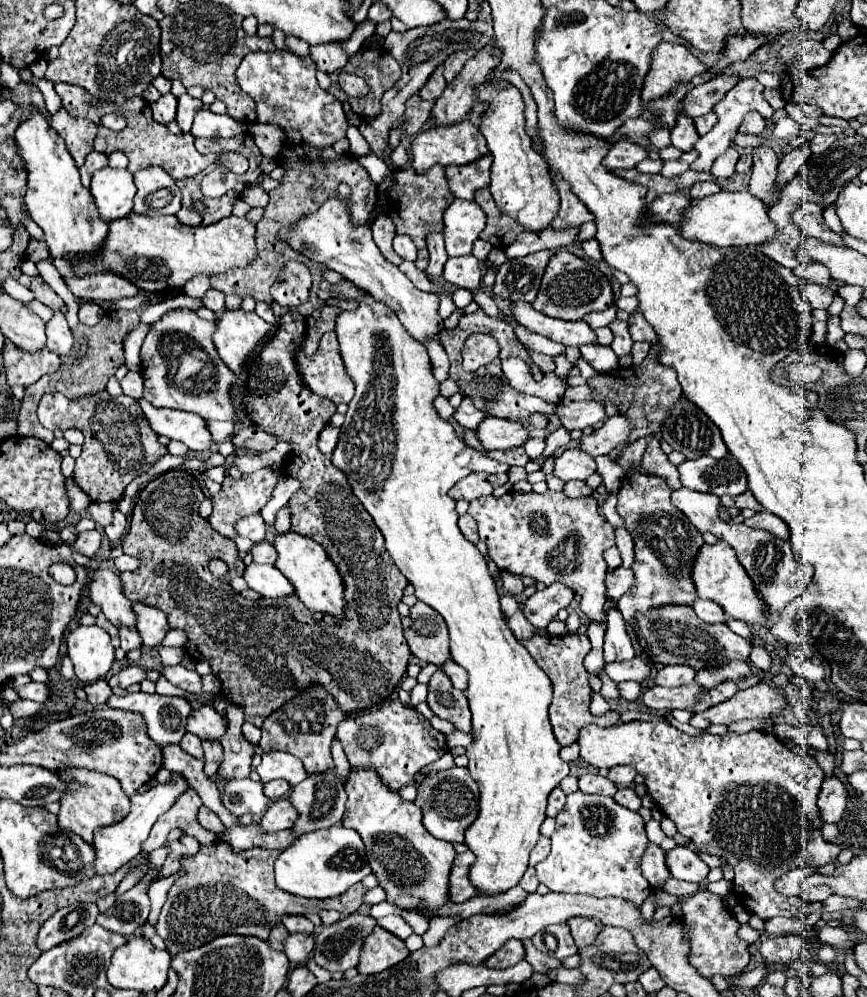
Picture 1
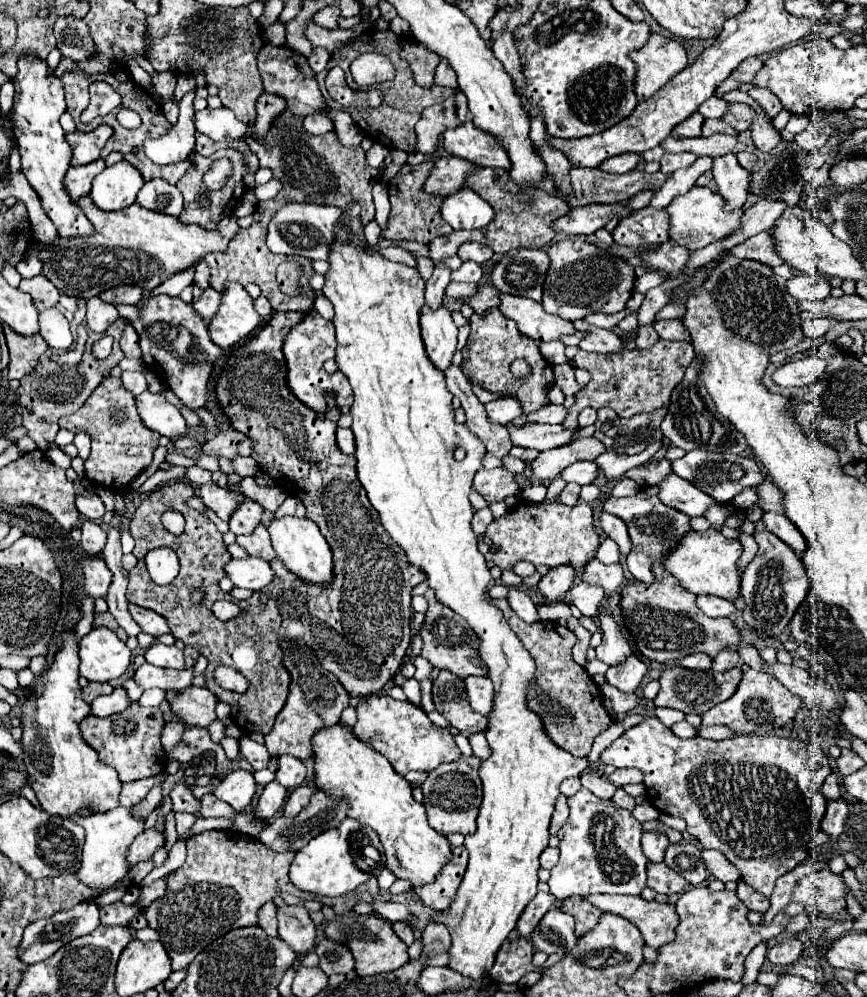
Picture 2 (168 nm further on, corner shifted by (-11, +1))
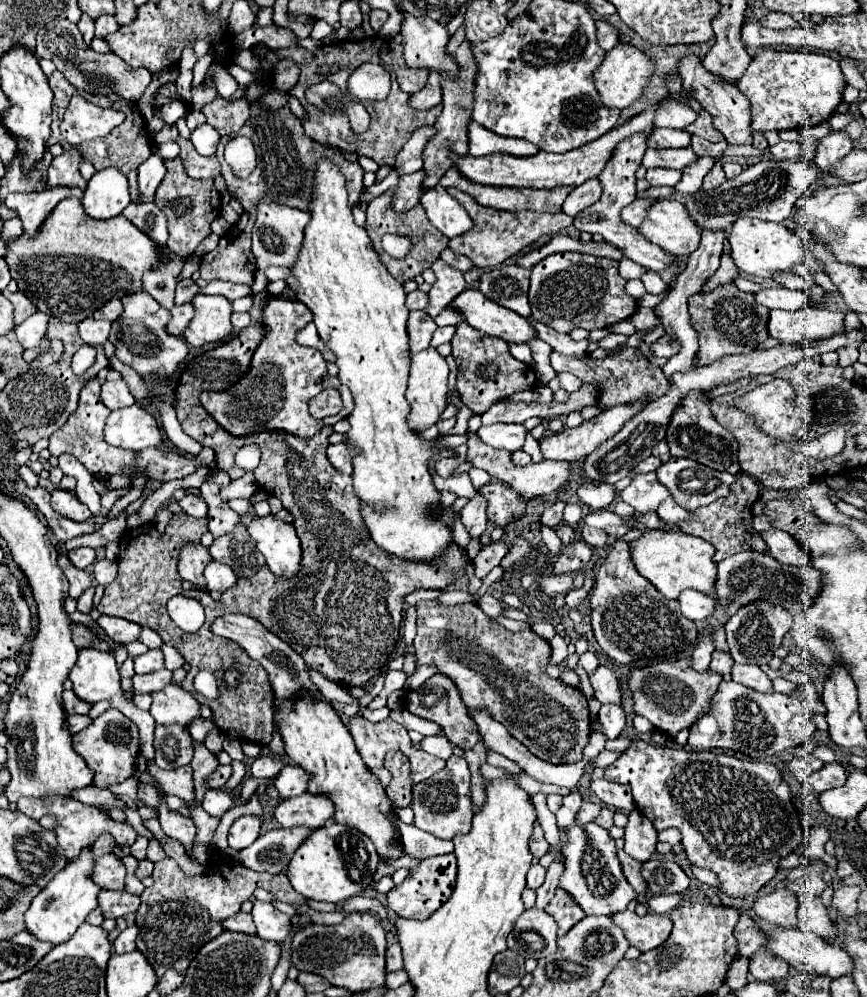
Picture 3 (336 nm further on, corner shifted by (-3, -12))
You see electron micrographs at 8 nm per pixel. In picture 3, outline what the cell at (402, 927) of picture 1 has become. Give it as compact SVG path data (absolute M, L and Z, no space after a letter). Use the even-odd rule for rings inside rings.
M390 944L388 946L388 952L386 952L386 970L388 972L394 972L394 970L400 970L404 966L404 960L402 960L402 950L400 950L400 944Z

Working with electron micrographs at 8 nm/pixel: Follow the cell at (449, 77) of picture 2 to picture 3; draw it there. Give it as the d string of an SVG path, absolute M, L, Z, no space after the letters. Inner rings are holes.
M430 72L426 86L414 96L410 96L410 106L414 106L416 110L428 110L438 106L440 102L442 102L442 78L438 72Z

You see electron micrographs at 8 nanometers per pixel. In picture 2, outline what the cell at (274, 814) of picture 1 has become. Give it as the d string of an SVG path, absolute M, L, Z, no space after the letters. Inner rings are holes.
M300 785L298 789L294 789L286 803L284 803L284 809L282 809L282 815L284 817L296 817L300 813L300 809L304 809L308 803L310 803L310 797L316 789L310 787L310 785Z

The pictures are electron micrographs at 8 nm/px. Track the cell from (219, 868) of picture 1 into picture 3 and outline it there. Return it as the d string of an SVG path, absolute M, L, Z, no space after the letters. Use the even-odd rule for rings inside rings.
M196 744L196 752L194 752L190 766L194 768L194 794L196 794L194 802L196 804L194 806L188 804L186 808L190 810L190 816L198 832L196 832L196 840L194 840L194 846L188 858L194 864L200 864L200 866L204 864L206 870L204 874L198 874L198 876L186 876L176 864L176 860L170 856L154 864L154 874L152 874L154 886L144 890L140 896L142 904L136 916L136 926L140 934L138 934L136 946L148 958L150 966L156 970L158 976L162 976L170 968L184 972L188 964L192 962L190 958L194 958L204 944L208 944L212 938L224 932L224 926L222 926L224 920L238 914L240 906L254 894L256 888L264 888L272 892L280 902L286 902L286 904L296 904L296 906L306 904L306 898L294 892L286 874L254 872L242 866L240 862L226 860L220 852L212 848L212 838L214 838L220 818L206 814L206 810L202 808L202 798L206 790L210 788L208 776L210 772L216 772L218 760L204 744Z

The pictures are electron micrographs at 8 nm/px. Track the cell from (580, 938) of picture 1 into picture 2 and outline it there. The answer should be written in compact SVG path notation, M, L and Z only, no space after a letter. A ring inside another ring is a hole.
M568 897L568 899L562 901L560 909L574 917L574 921L576 921L576 935L578 937L588 933L598 923L598 919L602 915L602 911L598 907L594 907L594 905L590 905L584 897Z

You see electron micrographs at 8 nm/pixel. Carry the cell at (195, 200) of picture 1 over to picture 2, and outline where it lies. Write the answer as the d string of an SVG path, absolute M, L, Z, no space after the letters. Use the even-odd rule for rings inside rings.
M222 149L222 151L218 151L218 153L216 153L214 157L210 157L210 159L202 157L202 155L198 155L198 153L190 153L190 161L194 163L194 167L188 169L188 171L184 173L184 177L176 183L176 187L178 187L178 189L182 191L182 195L184 195L184 211L178 215L178 219L180 219L182 223L188 223L188 225L194 223L194 225L200 225L200 227L204 227L204 229L214 229L222 217L228 217L228 215L232 213L232 207L236 205L236 201L242 199L242 195L244 195L244 191L246 191L246 187L244 187L244 183L242 183L242 173L246 171L246 167L244 167L244 163L242 163L242 155L240 155L238 151L234 151L234 149ZM220 157L230 159L230 163L232 163L234 169L232 169L232 175L230 175L228 183L226 183L222 189L210 191L210 189L206 189L206 185L204 185L204 181L202 181L202 175L204 175L204 169L208 169L210 161L220 159Z

